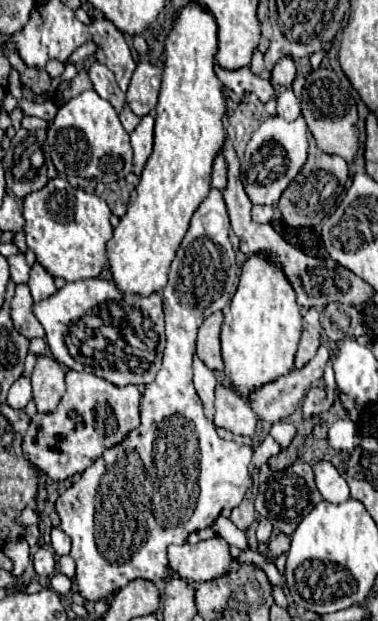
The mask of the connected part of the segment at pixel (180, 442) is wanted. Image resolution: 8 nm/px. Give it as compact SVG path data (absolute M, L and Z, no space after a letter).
M211 188L209 196L201 202L201 206L195 210L193 218L191 218L191 226L177 250L177 256L171 264L171 272L169 272L169 282L167 286L163 288L163 314L165 314L165 336L167 336L167 346L165 346L165 354L163 354L163 366L161 370L157 372L155 380L151 384L145 386L143 390L143 400L141 400L141 426L137 430L133 430L127 440L123 440L121 444L109 448L93 466L89 466L81 478L77 482L73 482L55 502L55 510L59 514L59 528L71 538L71 556L77 564L77 572L75 572L75 584L77 584L77 590L81 592L83 598L87 600L101 600L101 598L107 598L109 594L115 594L119 588L127 586L131 580L135 578L145 578L145 580L151 580L151 582L159 582L165 578L165 570L167 570L167 546L169 544L185 544L187 542L187 536L191 532L197 532L197 530L203 530L207 526L211 526L215 522L215 518L221 514L223 508L235 508L245 492L249 490L251 486L251 478L249 478L249 462L251 462L251 448L245 446L245 444L237 444L233 440L221 440L215 432L215 426L205 418L203 414L203 406L201 406L201 400L193 388L193 370L191 370L191 362L193 362L193 354L195 354L195 336L197 336L197 328L201 326L201 322L217 312L217 310L223 310L235 290L237 290L237 262L235 262L235 252L233 252L233 246L229 242L229 216L227 216L227 208L225 208L225 202L223 202L223 194L215 188Z

